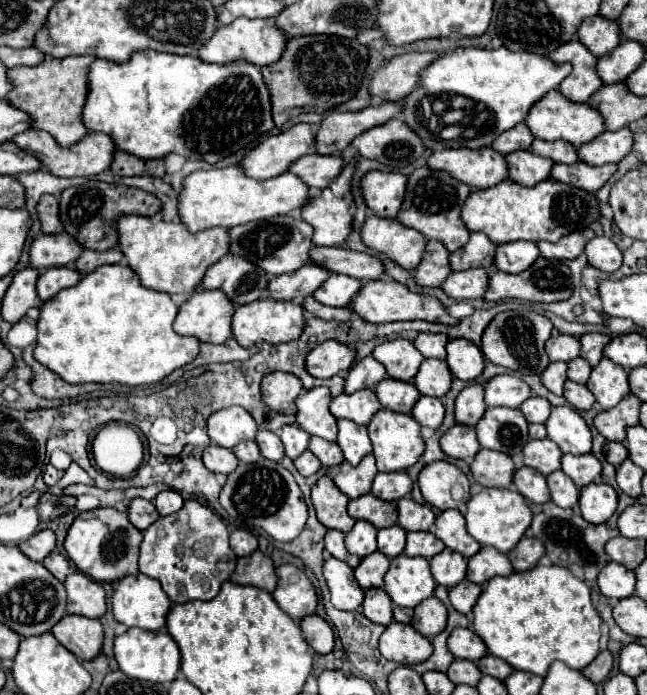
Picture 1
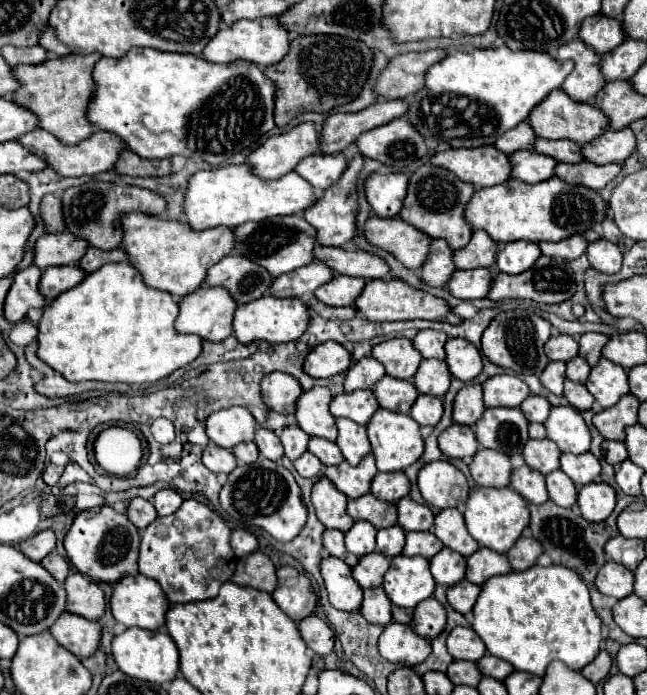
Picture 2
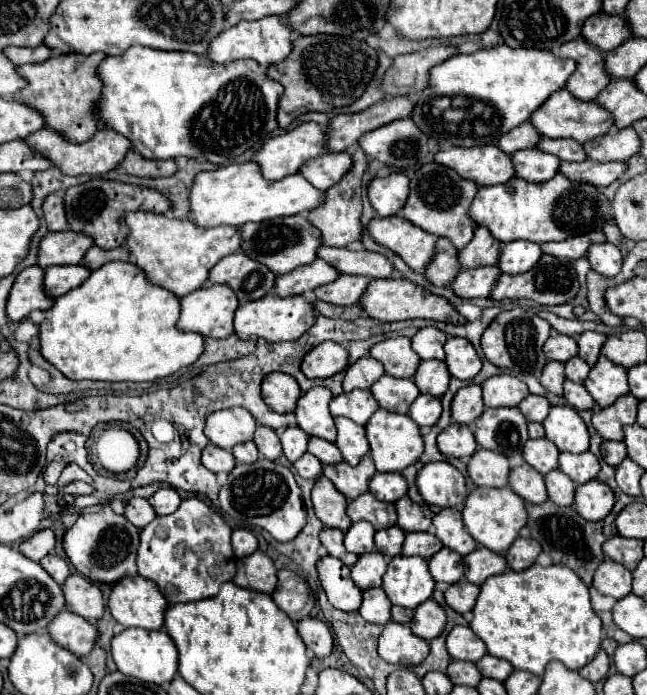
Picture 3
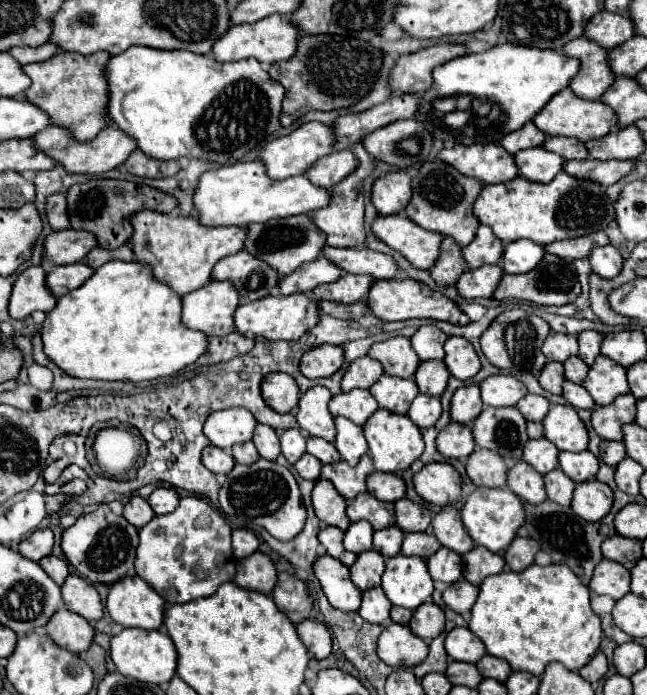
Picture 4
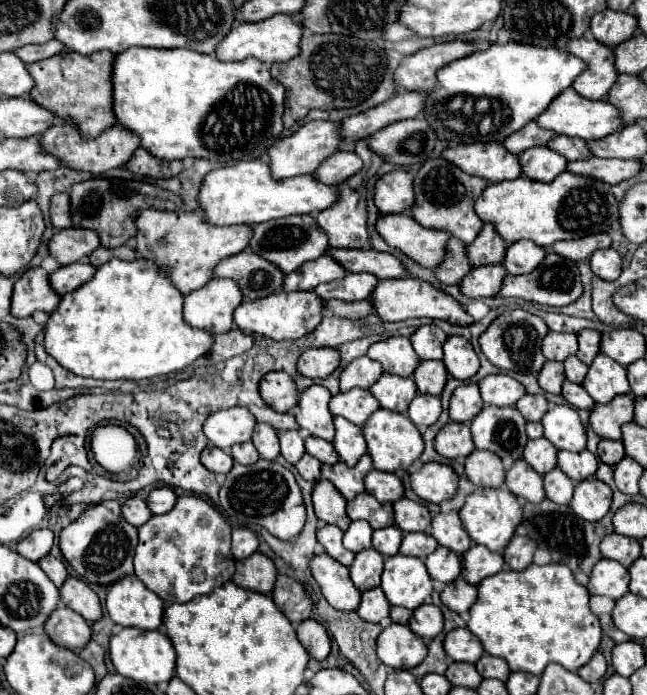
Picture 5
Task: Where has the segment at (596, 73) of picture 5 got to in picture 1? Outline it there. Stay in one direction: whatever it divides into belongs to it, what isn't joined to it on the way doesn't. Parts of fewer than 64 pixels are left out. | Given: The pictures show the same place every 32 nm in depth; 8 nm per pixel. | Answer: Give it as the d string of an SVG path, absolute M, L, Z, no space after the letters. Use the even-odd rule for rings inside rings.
M572 40L552 52L548 56L556 64L572 64L572 72L564 78L564 84L560 84L560 94L566 96L572 102L588 102L588 98L602 86L598 74L596 74L596 56L588 54L586 48Z

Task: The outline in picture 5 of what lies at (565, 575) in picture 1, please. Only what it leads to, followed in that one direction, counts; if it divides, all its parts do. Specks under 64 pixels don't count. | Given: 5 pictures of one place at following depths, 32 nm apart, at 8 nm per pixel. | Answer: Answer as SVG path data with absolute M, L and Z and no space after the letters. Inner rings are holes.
M530 564L522 572L502 570L494 576L488 576L478 586L478 600L470 608L468 630L474 636L478 636L488 654L504 658L510 670L522 670L540 676L548 666L548 662L558 662L566 670L576 672L586 662L590 662L602 638L600 620L590 612L588 598L590 598L588 590L576 582L572 570L564 564L548 564L548 566Z

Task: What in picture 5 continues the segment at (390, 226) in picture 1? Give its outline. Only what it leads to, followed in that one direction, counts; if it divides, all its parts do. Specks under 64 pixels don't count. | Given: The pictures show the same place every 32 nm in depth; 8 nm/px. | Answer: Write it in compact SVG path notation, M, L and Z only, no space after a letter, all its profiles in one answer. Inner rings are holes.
M408 214L380 216L374 224L376 232L396 250L424 268L436 268L444 258L444 246L450 238L444 230L430 230L420 226Z

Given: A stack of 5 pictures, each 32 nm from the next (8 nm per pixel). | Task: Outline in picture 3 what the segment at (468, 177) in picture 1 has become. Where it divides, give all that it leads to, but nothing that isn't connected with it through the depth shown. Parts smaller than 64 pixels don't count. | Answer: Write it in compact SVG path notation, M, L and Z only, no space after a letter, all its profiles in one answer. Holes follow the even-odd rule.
M474 146L474 148L448 148L434 156L436 164L452 168L464 180L472 180L478 186L494 186L508 182L514 176L512 160L506 152L496 146Z

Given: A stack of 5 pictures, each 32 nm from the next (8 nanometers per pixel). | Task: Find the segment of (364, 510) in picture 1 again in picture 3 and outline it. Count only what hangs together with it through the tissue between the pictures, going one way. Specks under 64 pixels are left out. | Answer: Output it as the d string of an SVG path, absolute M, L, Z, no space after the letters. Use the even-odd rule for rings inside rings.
M366 492L366 494L358 496L356 500L348 502L348 516L352 518L352 522L366 520L376 530L396 524L396 508L394 508L394 504L380 502L370 492Z

